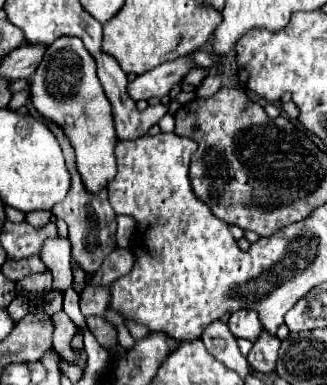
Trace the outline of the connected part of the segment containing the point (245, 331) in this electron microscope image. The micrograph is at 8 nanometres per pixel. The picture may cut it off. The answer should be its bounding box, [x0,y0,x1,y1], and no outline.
[227,308,263,342]

